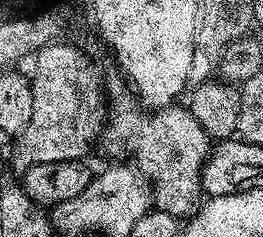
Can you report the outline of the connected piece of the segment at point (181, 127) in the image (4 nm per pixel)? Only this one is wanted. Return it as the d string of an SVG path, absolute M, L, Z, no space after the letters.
M114 85L111 89L109 86L108 93L110 98L104 137L110 140L111 155L116 157L114 159L133 159L136 162L150 183L153 208L157 212L179 219L197 215L204 204L202 168L206 166L206 159L212 152L212 138L204 131L204 127L196 123L189 108L182 106L181 109L178 103L149 113L140 108L140 102L133 92L122 93L121 87Z

